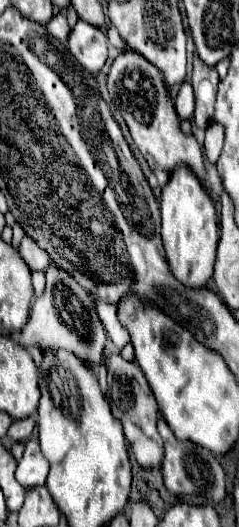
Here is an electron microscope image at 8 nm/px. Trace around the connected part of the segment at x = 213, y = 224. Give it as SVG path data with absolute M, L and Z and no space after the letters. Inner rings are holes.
M177 169L163 187L159 201L163 223L161 237L171 271L187 287L203 287L213 277L219 243L219 217L211 195L199 185L199 177L195 177L191 169Z

